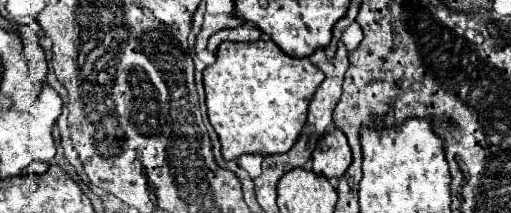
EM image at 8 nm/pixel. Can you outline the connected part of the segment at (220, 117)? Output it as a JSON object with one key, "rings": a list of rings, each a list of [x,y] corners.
{"rings":[[[257,40],[257,42],[223,42],[217,50],[215,64],[207,66],[203,72],[203,84],[207,94],[207,114],[209,122],[215,128],[221,146],[223,146],[223,158],[233,160],[241,154],[283,154],[287,152],[297,136],[301,134],[301,128],[307,120],[307,108],[309,102],[323,82],[325,74],[311,64],[309,58],[293,58],[287,56],[281,48],[277,48],[271,40]]]}

